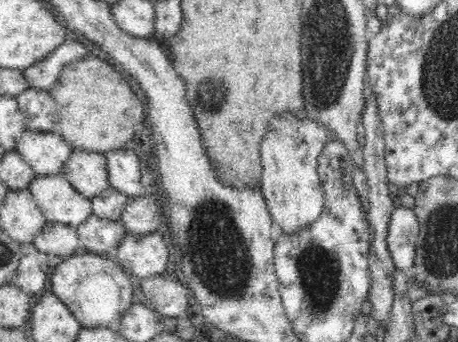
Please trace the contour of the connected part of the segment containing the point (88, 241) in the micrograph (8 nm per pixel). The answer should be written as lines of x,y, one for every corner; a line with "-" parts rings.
92,214
78,226
78,242
82,250
99,256
111,256
118,252
118,246
127,233
120,221
102,219

